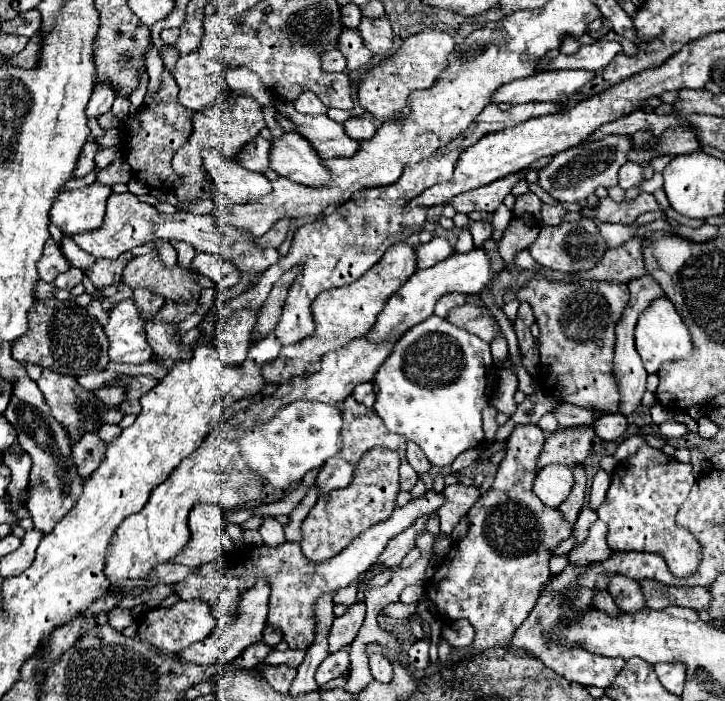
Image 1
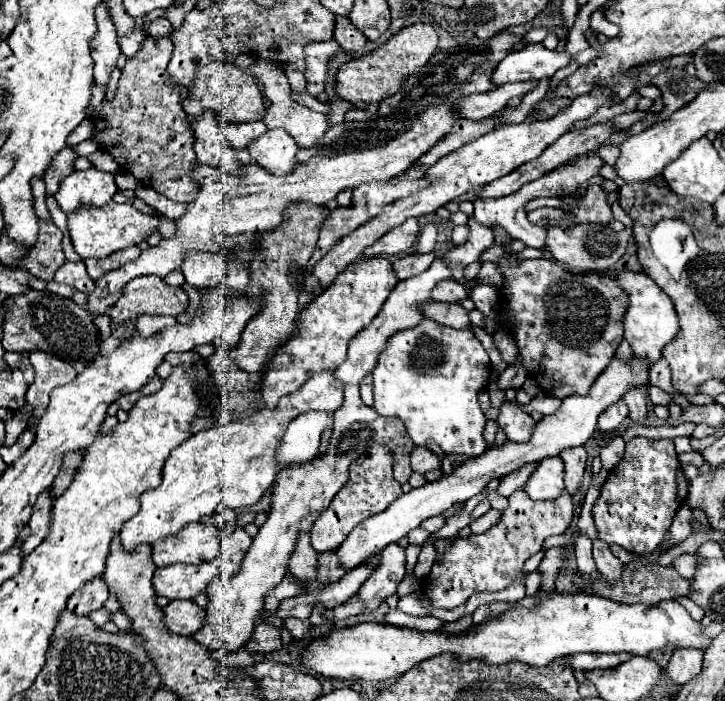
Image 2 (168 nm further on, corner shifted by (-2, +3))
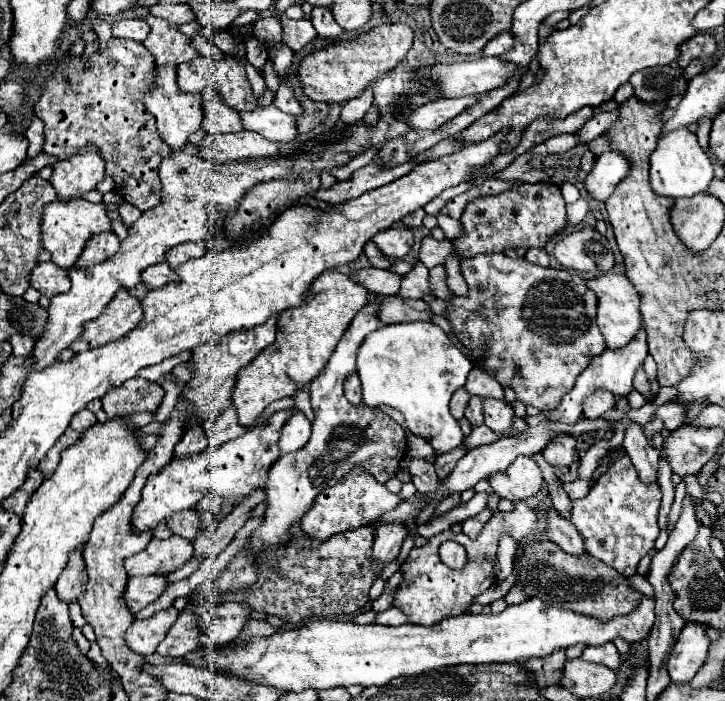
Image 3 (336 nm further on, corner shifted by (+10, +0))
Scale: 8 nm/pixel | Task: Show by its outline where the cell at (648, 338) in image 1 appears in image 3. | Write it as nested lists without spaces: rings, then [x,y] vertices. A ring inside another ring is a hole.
[[[604,273],[596,279],[586,281],[588,289],[594,291],[598,299],[598,313],[596,313],[596,323],[600,327],[600,333],[606,339],[608,349],[620,349],[624,347],[640,329],[642,325],[642,315],[640,315],[640,295],[636,293],[634,285],[628,281],[626,275],[612,275]]]

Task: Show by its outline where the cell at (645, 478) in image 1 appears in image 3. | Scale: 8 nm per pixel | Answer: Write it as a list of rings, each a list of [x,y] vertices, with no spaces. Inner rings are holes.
[[[622,451],[620,457],[614,459],[614,465],[608,469],[606,475],[602,475],[590,489],[590,493],[582,499],[574,499],[572,501],[572,523],[576,525],[578,533],[584,539],[584,547],[586,551],[604,561],[608,567],[616,569],[620,575],[624,577],[632,577],[636,573],[638,561],[654,547],[654,541],[658,539],[658,509],[660,509],[660,499],[662,499],[662,491],[658,485],[644,485],[636,471],[632,469],[632,461],[630,457]]]

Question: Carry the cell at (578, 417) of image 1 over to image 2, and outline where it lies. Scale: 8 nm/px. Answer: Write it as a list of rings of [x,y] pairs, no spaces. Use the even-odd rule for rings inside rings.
[[[540,392],[538,396],[532,398],[532,402],[526,408],[528,408],[528,412],[538,410],[542,414],[554,414],[558,410],[558,400],[552,398],[552,396],[548,396],[548,394],[544,394],[544,392]]]

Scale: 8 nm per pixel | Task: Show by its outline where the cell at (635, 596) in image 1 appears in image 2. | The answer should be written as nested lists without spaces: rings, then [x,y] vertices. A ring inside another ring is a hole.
[[[604,540],[594,542],[594,562],[596,562],[600,574],[610,584],[616,584],[624,574],[624,564],[610,552],[610,548],[608,548],[608,544]]]

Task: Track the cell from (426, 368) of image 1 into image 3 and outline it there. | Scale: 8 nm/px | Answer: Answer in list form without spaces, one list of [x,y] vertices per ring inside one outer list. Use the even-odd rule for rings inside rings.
[[[430,321],[384,325],[364,339],[356,355],[362,401],[370,407],[394,407],[404,415],[406,429],[424,437],[442,453],[456,449],[464,439],[458,421],[448,411],[448,403],[452,393],[464,387],[470,369],[472,363],[464,353]]]

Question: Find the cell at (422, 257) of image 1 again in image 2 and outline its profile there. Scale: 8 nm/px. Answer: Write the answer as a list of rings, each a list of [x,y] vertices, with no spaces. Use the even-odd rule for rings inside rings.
[[[412,252],[412,254],[406,254],[404,258],[398,258],[394,262],[396,266],[396,274],[400,280],[406,280],[406,278],[412,278],[416,274],[422,274],[424,270],[428,270],[428,266],[434,262],[436,254],[434,252],[428,252],[428,254],[418,254],[418,252]]]

